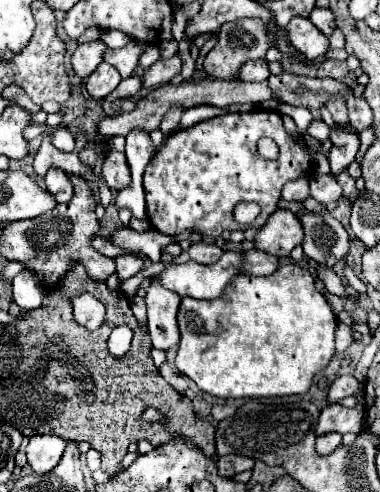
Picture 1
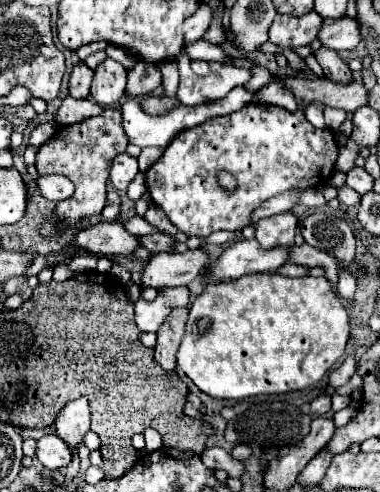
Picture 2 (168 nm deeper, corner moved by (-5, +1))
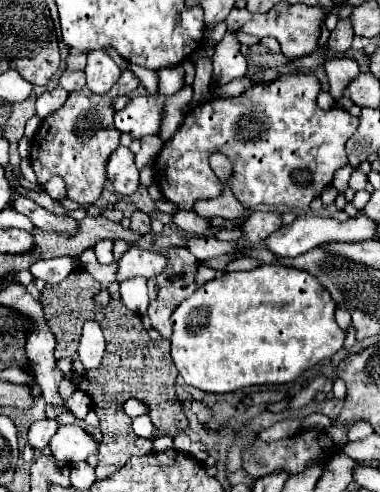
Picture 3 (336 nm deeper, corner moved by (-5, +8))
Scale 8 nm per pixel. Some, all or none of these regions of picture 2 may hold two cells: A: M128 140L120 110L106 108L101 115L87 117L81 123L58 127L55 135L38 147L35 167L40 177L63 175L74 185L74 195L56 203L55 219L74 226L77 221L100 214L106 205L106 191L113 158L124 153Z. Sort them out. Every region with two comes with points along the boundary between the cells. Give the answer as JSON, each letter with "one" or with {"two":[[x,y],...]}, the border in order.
{"A":"one"}

